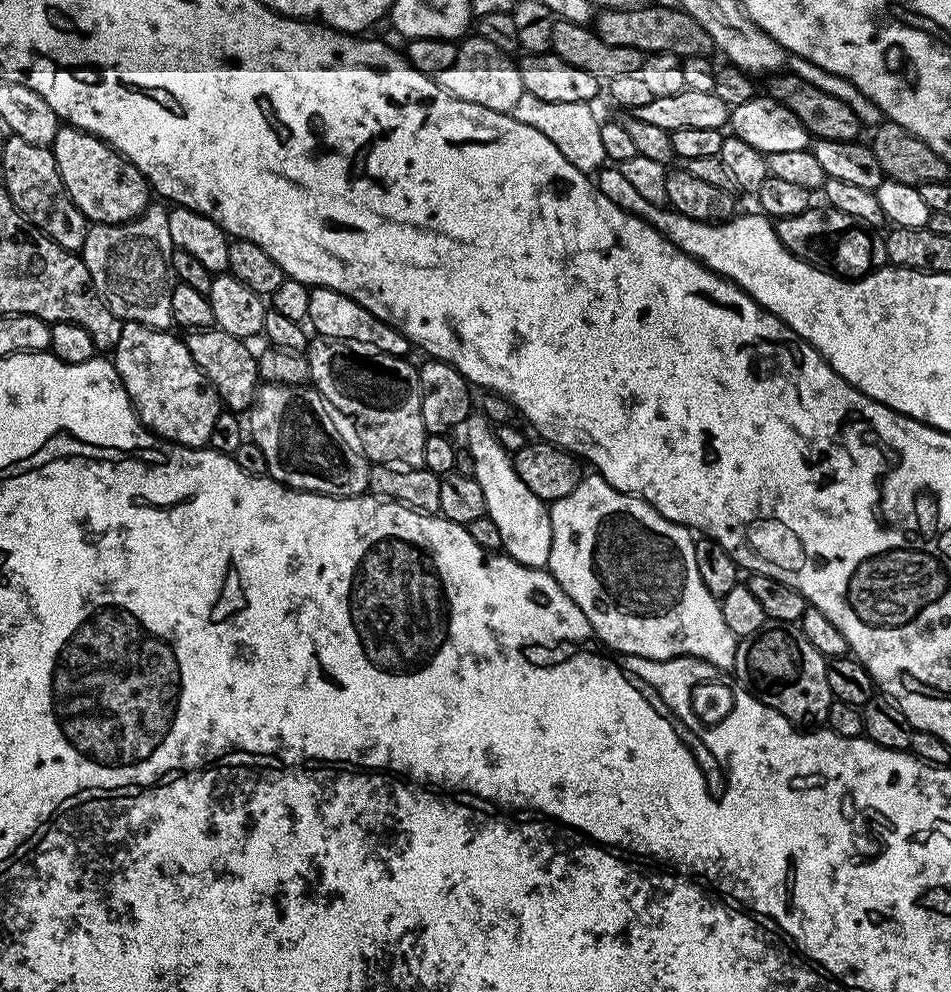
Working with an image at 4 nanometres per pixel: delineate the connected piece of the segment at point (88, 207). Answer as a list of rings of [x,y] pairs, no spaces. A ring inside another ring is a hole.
[[[62,126],[50,147],[74,206],[78,206],[78,210],[82,210],[82,214],[92,224],[129,224],[148,209],[148,180],[105,140],[80,128]]]

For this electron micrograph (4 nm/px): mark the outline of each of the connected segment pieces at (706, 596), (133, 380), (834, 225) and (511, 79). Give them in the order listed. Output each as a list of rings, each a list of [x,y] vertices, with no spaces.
[[[599,474],[585,475],[580,484],[566,498],[558,498],[551,501],[548,517],[552,527],[552,545],[550,546],[550,558],[546,565],[547,571],[552,573],[554,579],[560,583],[562,590],[574,603],[586,614],[590,626],[595,630],[596,636],[611,651],[625,652],[631,656],[641,656],[647,660],[672,660],[675,656],[692,656],[696,660],[704,660],[721,670],[732,670],[736,666],[736,645],[738,638],[726,626],[726,618],[722,618],[722,610],[717,597],[706,590],[702,577],[698,575],[698,566],[694,559],[694,546],[696,540],[693,533],[682,524],[676,524],[668,520],[657,508],[650,506],[639,496],[631,492],[619,492],[614,486],[607,484]]]
[[[125,323],[122,334],[118,338],[114,349],[114,363],[124,383],[126,394],[132,400],[132,407],[136,409],[136,414],[139,416],[141,424],[143,424],[148,431],[156,433],[160,439],[168,440],[172,444],[181,444],[183,448],[203,448],[207,445],[211,432],[214,431],[214,418],[218,418],[218,414],[222,411],[222,401],[220,397],[216,395],[216,389],[213,388],[212,385],[208,383],[208,379],[204,377],[204,371],[194,362],[187,343],[185,343],[181,337],[179,340],[178,337],[171,336],[172,334],[173,333],[168,330],[147,328],[144,324]]]
[[[810,206],[802,214],[775,221],[775,226],[782,246],[786,246],[790,254],[834,276],[859,278],[888,264],[884,236],[877,229],[842,210],[829,206]]]
[[[475,34],[459,41],[454,66],[446,66],[446,70],[435,73],[434,79],[439,88],[446,89],[454,98],[486,106],[486,110],[495,112],[512,113],[518,98],[525,92],[519,63],[509,53]]]

